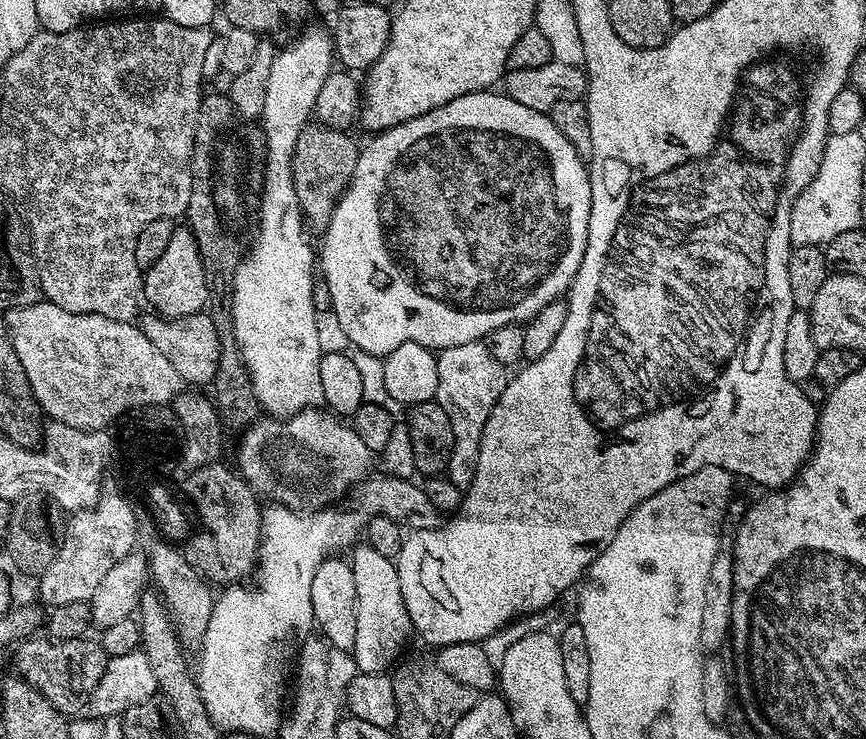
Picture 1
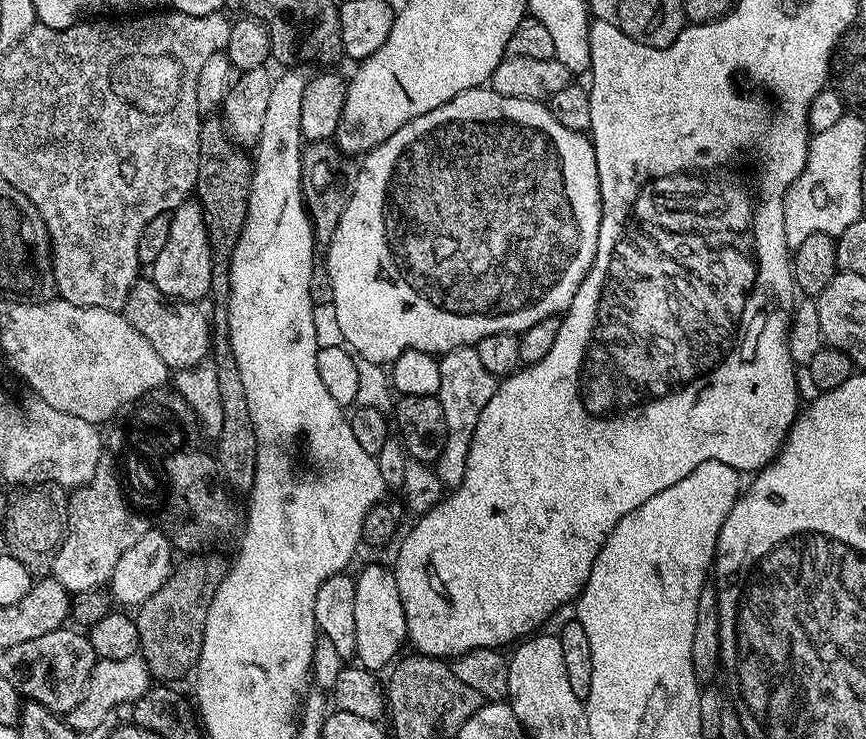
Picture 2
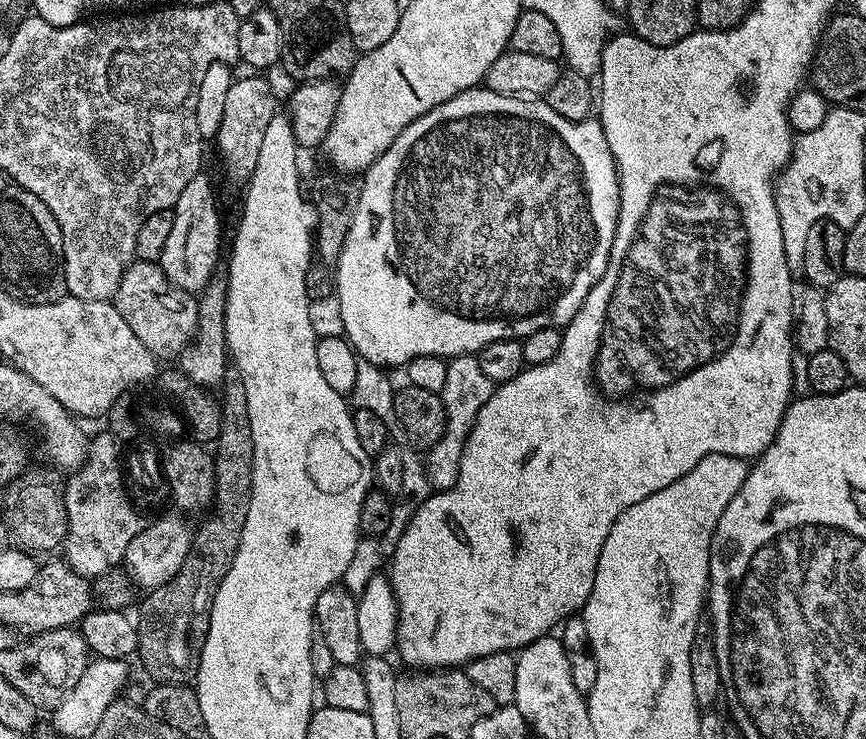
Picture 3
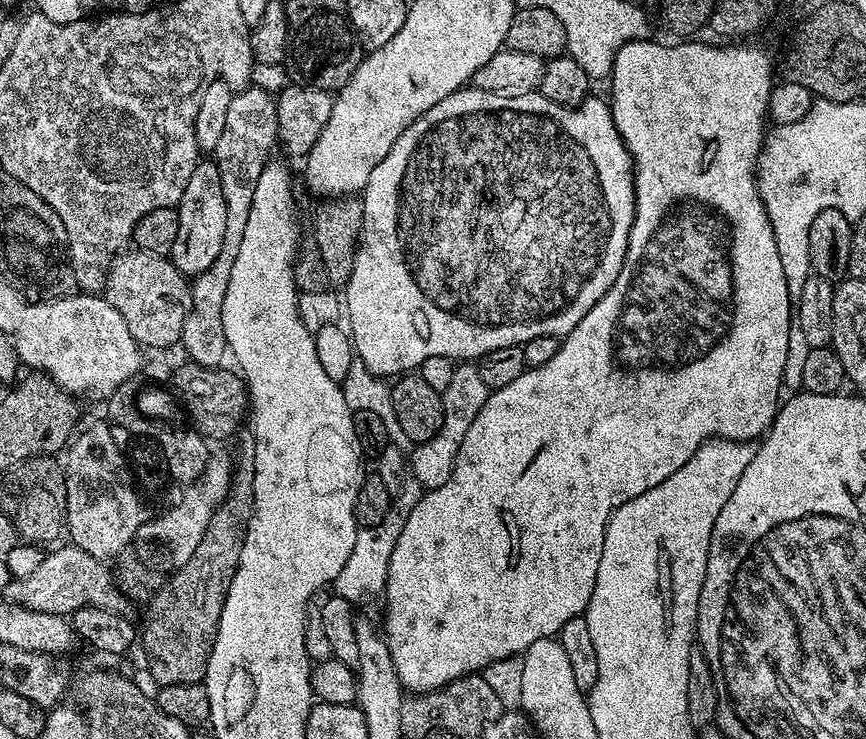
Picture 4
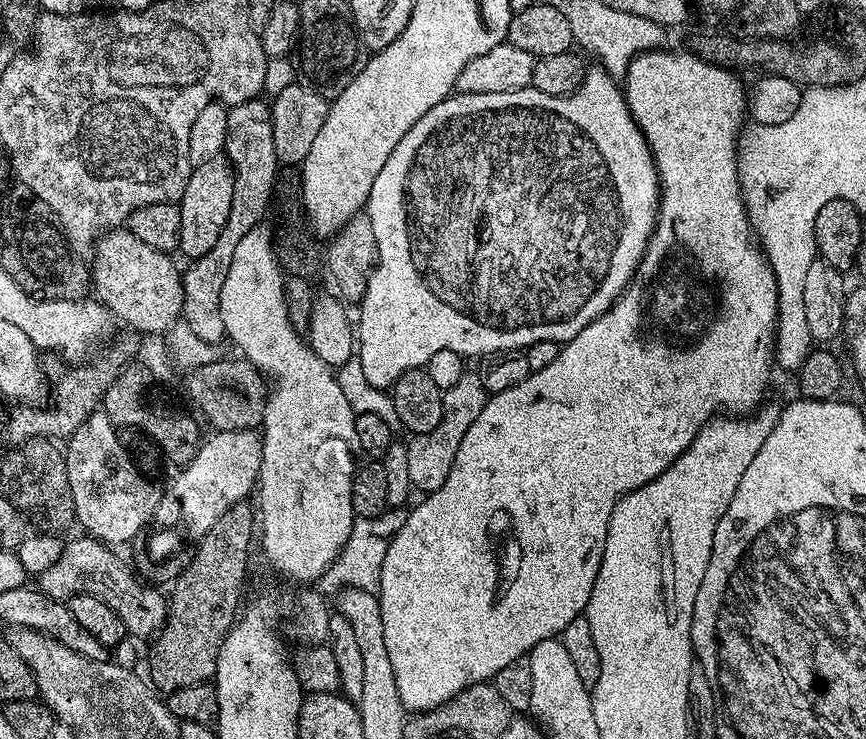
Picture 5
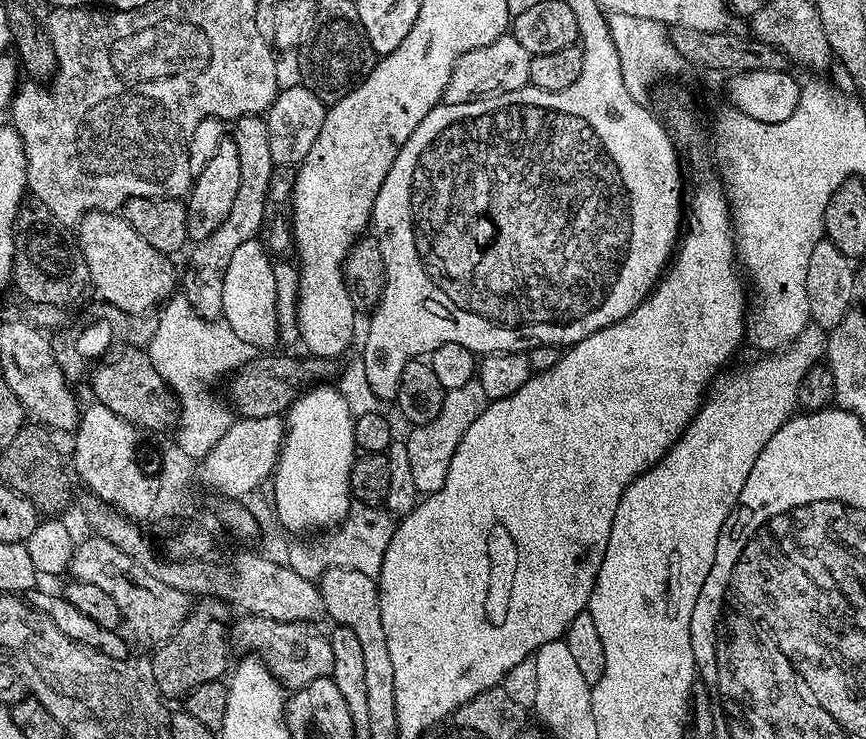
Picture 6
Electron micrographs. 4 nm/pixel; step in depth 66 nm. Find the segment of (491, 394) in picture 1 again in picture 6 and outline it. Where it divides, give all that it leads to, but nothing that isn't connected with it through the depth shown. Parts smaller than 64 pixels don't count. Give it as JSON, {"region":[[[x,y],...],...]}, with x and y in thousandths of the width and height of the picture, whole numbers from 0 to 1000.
{"region":[[[546,512],[538,517],[538,522],[529,522],[529,528],[514,529],[506,566],[501,566],[495,574],[479,575],[475,581],[476,586],[469,590],[469,599],[478,656],[485,668],[510,663],[510,652],[515,652],[515,636],[520,636],[520,620],[524,620],[524,609],[529,609],[533,587],[543,582],[547,566],[557,560],[557,555],[565,544],[561,528],[557,528],[553,513]]]}

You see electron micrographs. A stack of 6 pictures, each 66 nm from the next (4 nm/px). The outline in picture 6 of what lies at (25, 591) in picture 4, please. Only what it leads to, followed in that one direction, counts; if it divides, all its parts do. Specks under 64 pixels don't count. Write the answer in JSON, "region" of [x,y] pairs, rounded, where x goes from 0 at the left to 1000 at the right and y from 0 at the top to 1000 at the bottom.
{"region":[[[106,723],[104,728],[87,737],[84,752],[82,755],[80,775],[87,785],[105,788],[109,793],[114,793],[122,804],[127,804],[135,816],[140,838],[144,846],[149,847],[156,863],[164,871],[173,874],[172,877],[181,876],[188,871],[199,861],[201,853],[214,839],[222,824],[222,813],[218,802],[203,798],[199,793],[192,793],[186,783],[180,778],[173,777],[171,771],[157,756],[145,750],[143,744],[139,744],[136,739],[132,739],[129,733],[125,733],[117,725]]]}

